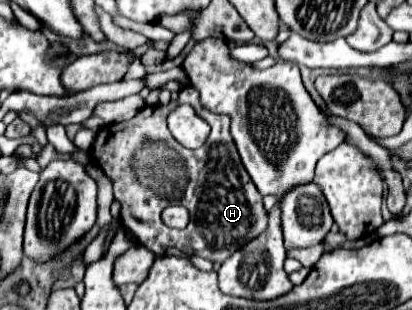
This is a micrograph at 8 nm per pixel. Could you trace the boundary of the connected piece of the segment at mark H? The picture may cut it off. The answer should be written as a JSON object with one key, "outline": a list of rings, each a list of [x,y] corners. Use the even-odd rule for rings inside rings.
{"outline":[[[184,86],[184,90],[178,94],[178,100],[172,100],[166,106],[146,106],[136,118],[132,118],[132,122],[104,126],[94,138],[90,156],[112,180],[114,200],[124,206],[124,214],[120,212],[120,222],[132,232],[138,244],[154,252],[156,260],[166,256],[168,248],[178,248],[186,256],[202,256],[224,262],[242,244],[266,230],[268,214],[262,206],[260,192],[250,182],[248,172],[240,162],[238,150],[230,136],[230,118],[202,108],[198,90],[194,86]],[[176,104],[194,106],[194,110],[210,125],[210,136],[202,148],[188,150],[178,142],[172,142],[166,116],[176,108]],[[144,140],[164,140],[166,146],[162,142],[146,142],[136,150],[136,146],[140,146]],[[201,176],[204,176],[204,182],[200,182]],[[136,178],[144,186],[140,186]],[[170,204],[180,204],[190,212],[190,222],[184,230],[170,230],[162,222],[160,212]]]}

